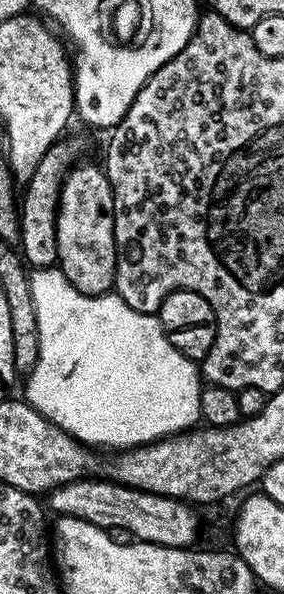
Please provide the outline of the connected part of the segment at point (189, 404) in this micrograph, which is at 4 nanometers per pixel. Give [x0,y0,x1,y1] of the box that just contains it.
[24,266,202,449]

